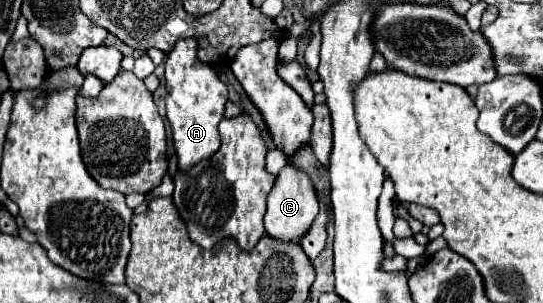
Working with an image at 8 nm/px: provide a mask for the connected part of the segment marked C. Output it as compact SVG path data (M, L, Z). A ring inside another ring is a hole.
M288 164L282 168L272 192L268 194L268 210L264 216L266 236L270 236L272 240L300 244L302 238L306 236L308 228L312 226L314 218L318 216L318 210L320 210L318 196L316 196L316 190L314 190L310 178L302 170L298 170L294 164Z

